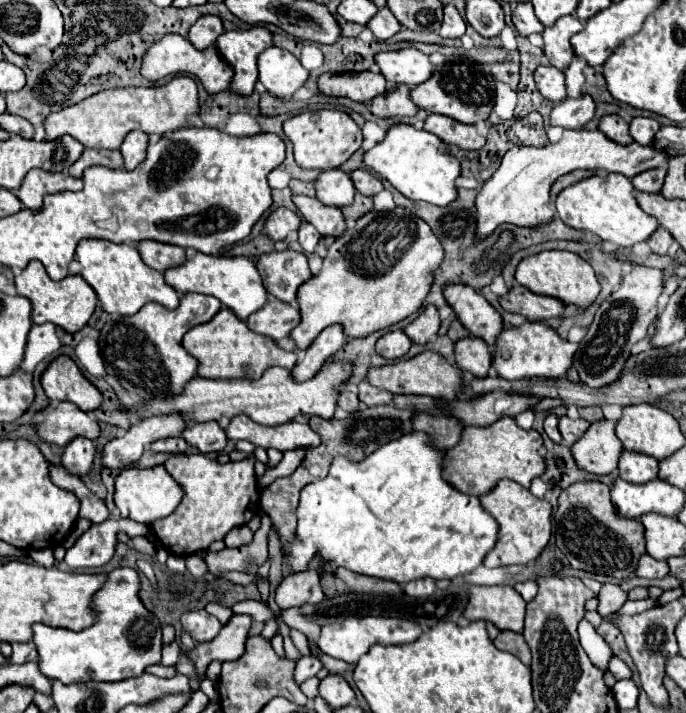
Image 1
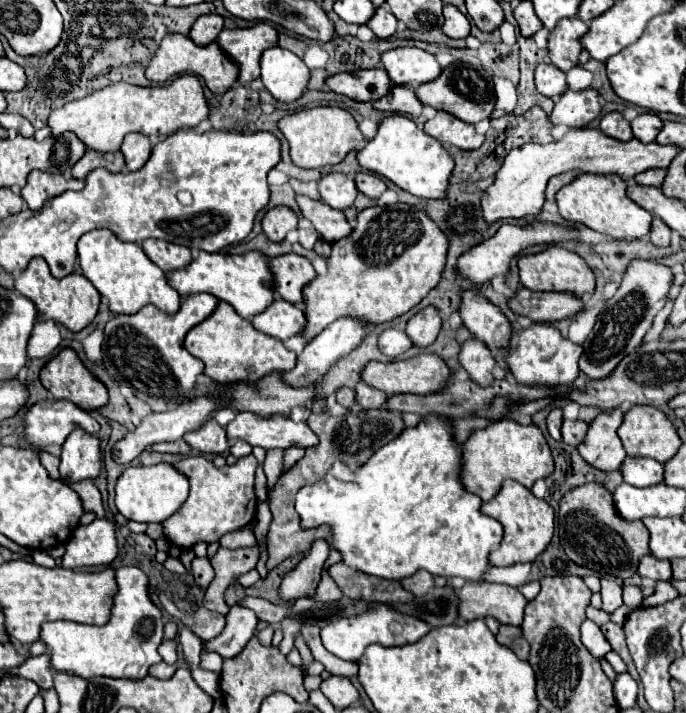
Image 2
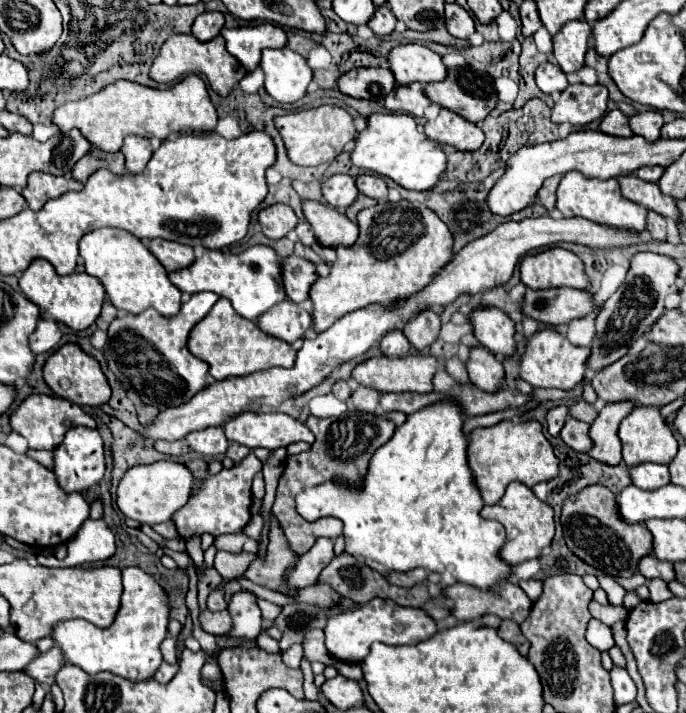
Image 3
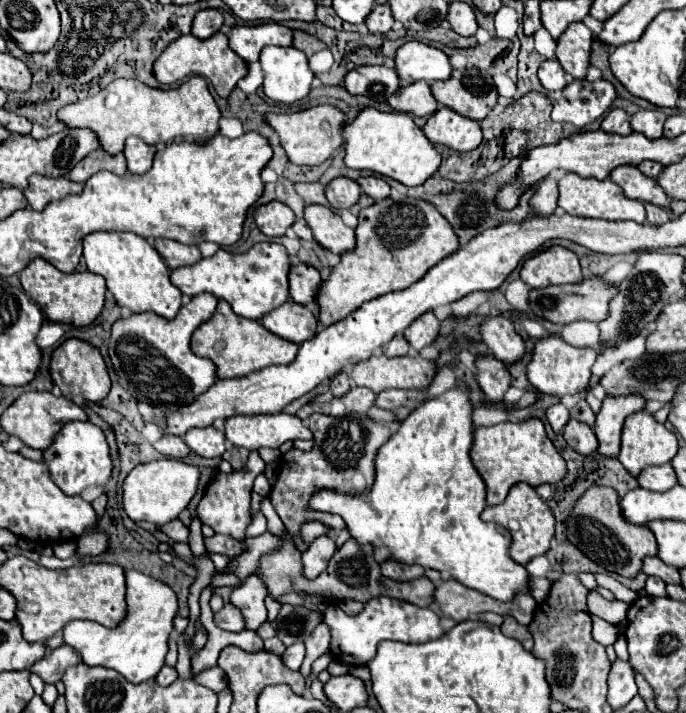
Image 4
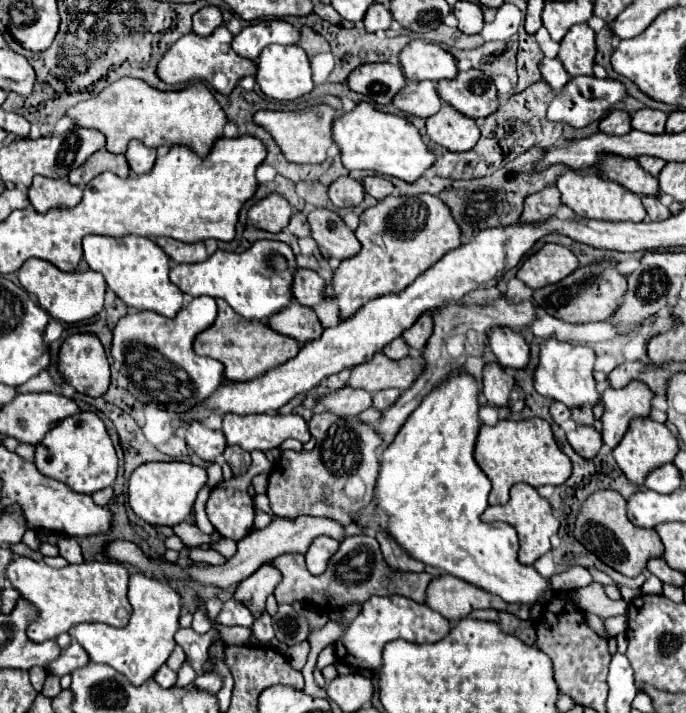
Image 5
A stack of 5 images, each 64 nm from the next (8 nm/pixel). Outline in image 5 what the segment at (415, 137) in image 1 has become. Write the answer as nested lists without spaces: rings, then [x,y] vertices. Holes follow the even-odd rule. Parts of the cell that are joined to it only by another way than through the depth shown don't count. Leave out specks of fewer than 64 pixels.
[[[366,102],[356,104],[350,114],[342,114],[334,124],[334,142],[342,150],[342,164],[348,170],[372,170],[382,176],[396,176],[404,182],[416,182],[436,156],[422,142],[420,132],[408,116],[386,114]]]

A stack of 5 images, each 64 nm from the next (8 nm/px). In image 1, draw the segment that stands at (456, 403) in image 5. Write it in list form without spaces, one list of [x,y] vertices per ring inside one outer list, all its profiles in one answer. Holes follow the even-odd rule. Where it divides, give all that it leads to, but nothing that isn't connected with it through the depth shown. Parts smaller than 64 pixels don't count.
[[[412,432],[396,442],[388,442],[368,454],[368,458],[354,462],[346,456],[336,456],[326,478],[302,488],[296,510],[298,526],[296,540],[284,544],[290,572],[304,572],[310,568],[314,556],[320,558],[316,572],[322,576],[326,566],[334,574],[336,568],[346,568],[356,574],[392,580],[406,584],[418,578],[456,578],[478,568],[488,550],[498,540],[496,520],[480,506],[476,496],[462,494],[442,480],[444,452],[430,446],[424,432]]]

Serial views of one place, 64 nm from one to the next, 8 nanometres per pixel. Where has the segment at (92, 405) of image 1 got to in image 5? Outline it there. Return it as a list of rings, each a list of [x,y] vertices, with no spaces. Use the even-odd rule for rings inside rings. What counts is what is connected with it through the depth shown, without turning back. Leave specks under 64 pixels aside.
[[[74,334],[62,342],[58,372],[76,392],[104,396],[110,386],[110,366],[100,340],[92,334]]]

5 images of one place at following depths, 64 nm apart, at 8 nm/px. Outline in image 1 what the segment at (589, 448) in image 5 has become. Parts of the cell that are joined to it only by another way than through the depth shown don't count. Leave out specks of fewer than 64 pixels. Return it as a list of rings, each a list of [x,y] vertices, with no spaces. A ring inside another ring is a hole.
[[[562,416],[560,418],[560,422],[558,422],[558,430],[560,430],[560,434],[562,434],[562,438],[564,438],[564,444],[574,444],[586,430],[588,430],[588,422],[586,420],[570,420],[568,416]]]

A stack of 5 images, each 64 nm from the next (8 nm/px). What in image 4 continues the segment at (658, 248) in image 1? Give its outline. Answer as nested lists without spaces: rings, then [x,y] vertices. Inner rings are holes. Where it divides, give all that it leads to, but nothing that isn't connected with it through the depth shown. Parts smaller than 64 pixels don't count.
[[[646,204],[646,222],[650,226],[662,226],[668,222],[668,212],[662,208],[656,208],[654,204]]]

